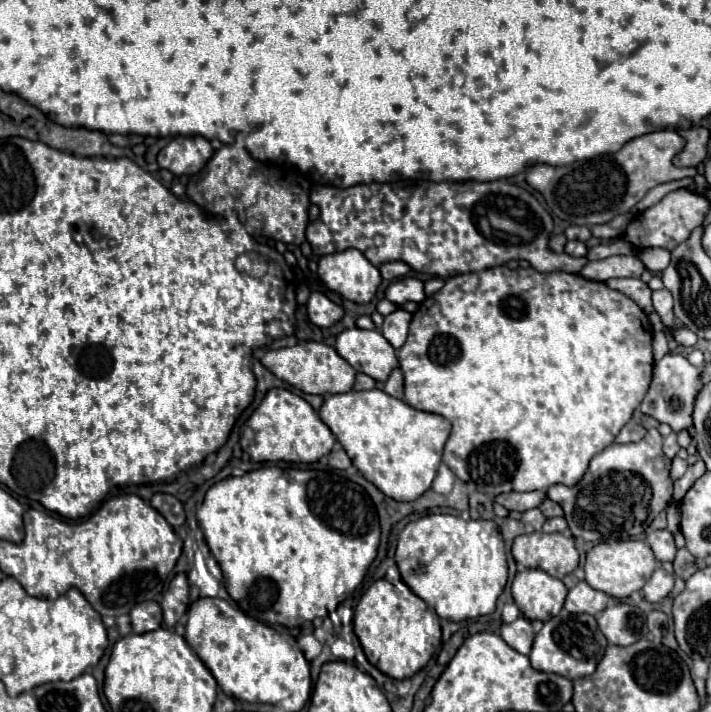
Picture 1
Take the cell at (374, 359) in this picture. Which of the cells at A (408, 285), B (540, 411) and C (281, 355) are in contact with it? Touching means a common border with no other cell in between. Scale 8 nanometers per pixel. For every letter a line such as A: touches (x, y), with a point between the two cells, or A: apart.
A: apart
B: touches (396, 357)
C: touches (344, 359)

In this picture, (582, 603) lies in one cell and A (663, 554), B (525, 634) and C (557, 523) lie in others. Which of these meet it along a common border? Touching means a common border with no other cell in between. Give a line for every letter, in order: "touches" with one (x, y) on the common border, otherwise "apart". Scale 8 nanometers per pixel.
A: apart
B: apart
C: apart

